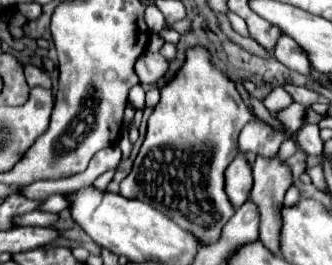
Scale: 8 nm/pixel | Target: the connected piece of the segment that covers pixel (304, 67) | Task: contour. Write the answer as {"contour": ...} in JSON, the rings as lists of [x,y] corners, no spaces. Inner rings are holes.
{"contour":[[[282,36],[282,40],[276,42],[274,56],[276,56],[278,62],[282,62],[284,66],[288,66],[290,70],[296,70],[300,74],[308,76],[310,70],[312,70],[310,62],[308,62],[308,56],[304,54],[304,50],[298,44],[294,44],[294,40],[288,38],[288,36]]]}

